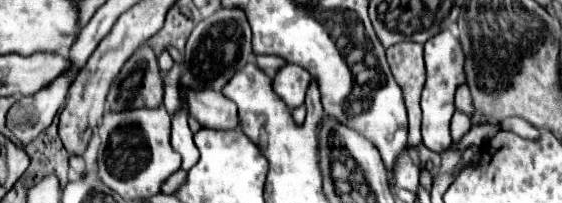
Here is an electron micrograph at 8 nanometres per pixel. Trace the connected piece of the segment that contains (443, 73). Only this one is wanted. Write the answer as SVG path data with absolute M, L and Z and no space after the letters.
M449 31L437 33L437 37L431 37L425 43L425 69L427 69L427 79L423 85L423 95L421 95L421 111L423 111L423 143L427 149L433 153L441 153L447 147L451 147L451 135L449 135L449 121L455 113L453 97L459 85L467 83L465 75L465 55L461 49L461 43L457 37L453 37Z

